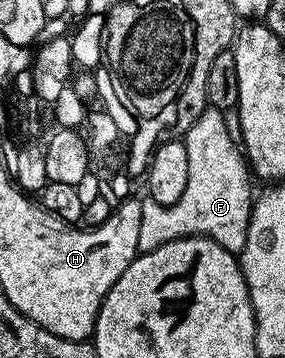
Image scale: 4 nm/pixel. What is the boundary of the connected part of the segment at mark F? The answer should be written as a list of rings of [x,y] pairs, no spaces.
[[[205,107],[182,141],[190,161],[186,190],[169,207],[151,201],[141,202],[142,225],[138,225],[137,252],[152,251],[175,239],[185,239],[188,235],[203,235],[233,253],[243,251],[252,216],[254,179],[241,144],[236,143],[226,129],[224,112],[216,107]]]

